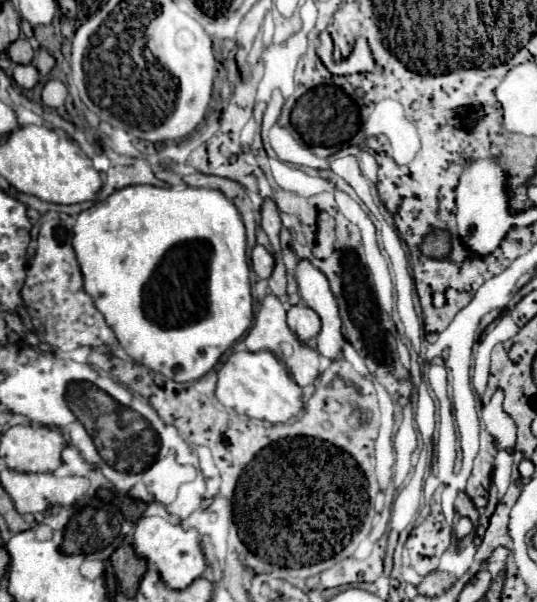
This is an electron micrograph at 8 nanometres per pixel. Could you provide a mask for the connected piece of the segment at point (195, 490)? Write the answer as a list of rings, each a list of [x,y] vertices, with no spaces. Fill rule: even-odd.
[[[198,475],[194,485],[182,487],[182,495],[178,495],[178,503],[174,503],[174,507],[170,507],[170,511],[178,511],[178,517],[186,519],[192,511],[196,511],[200,507],[202,495],[204,495],[204,479],[202,479],[202,475]]]

